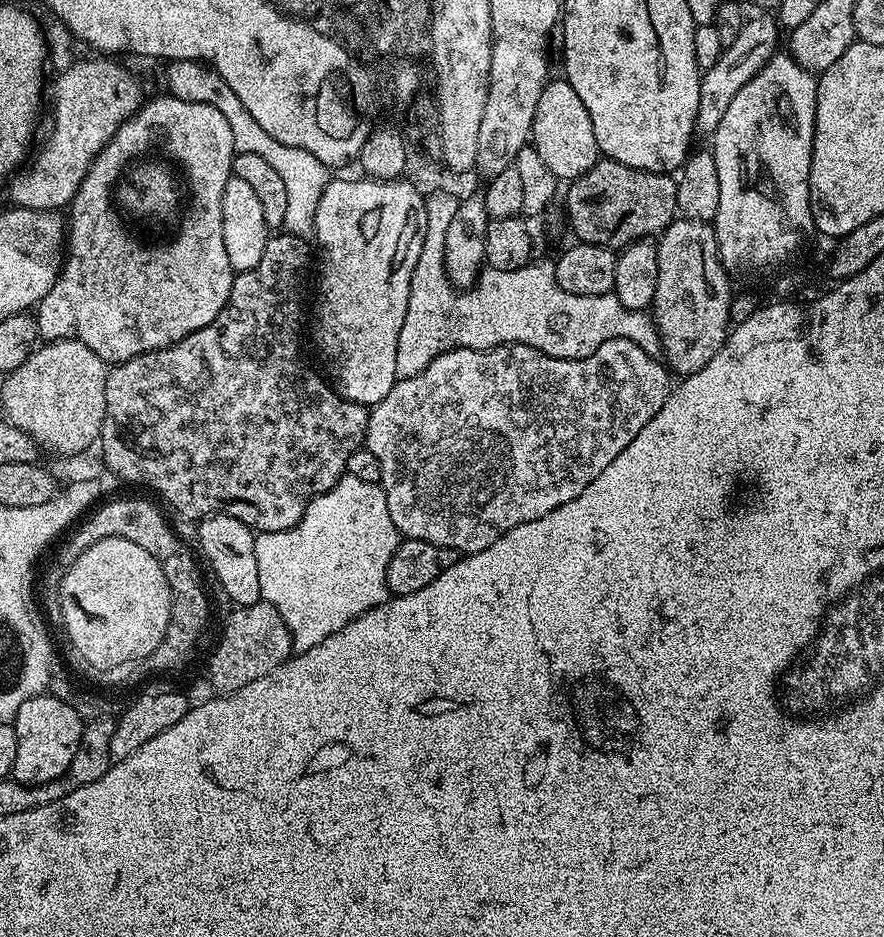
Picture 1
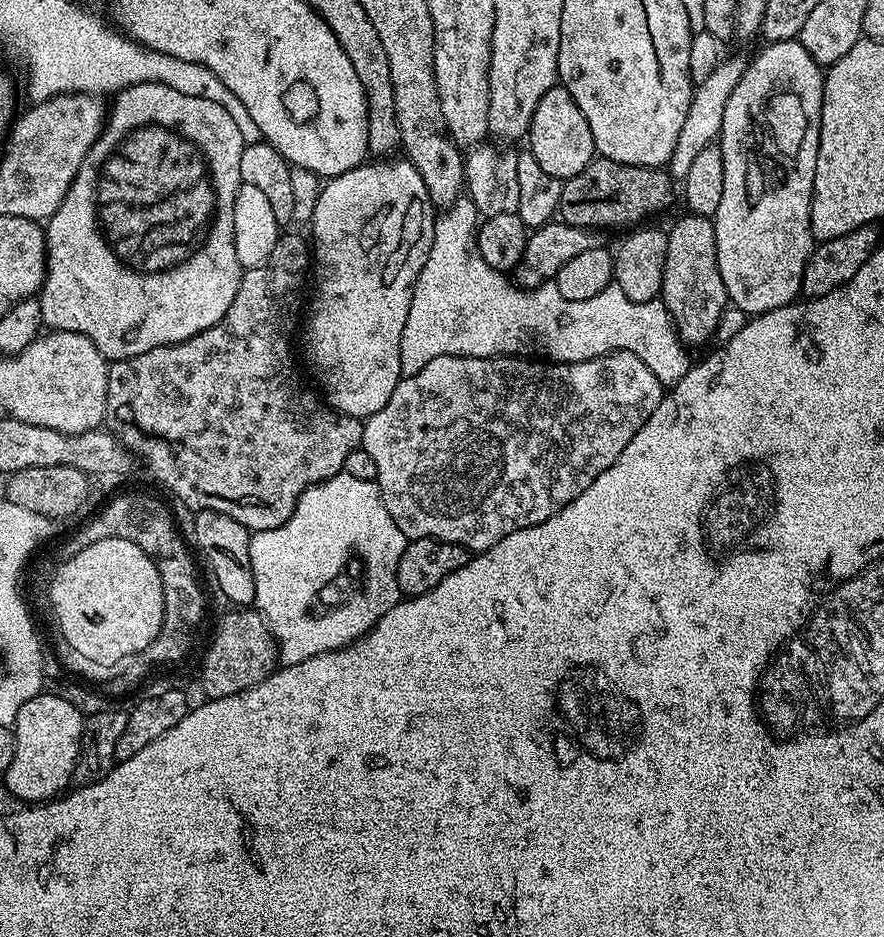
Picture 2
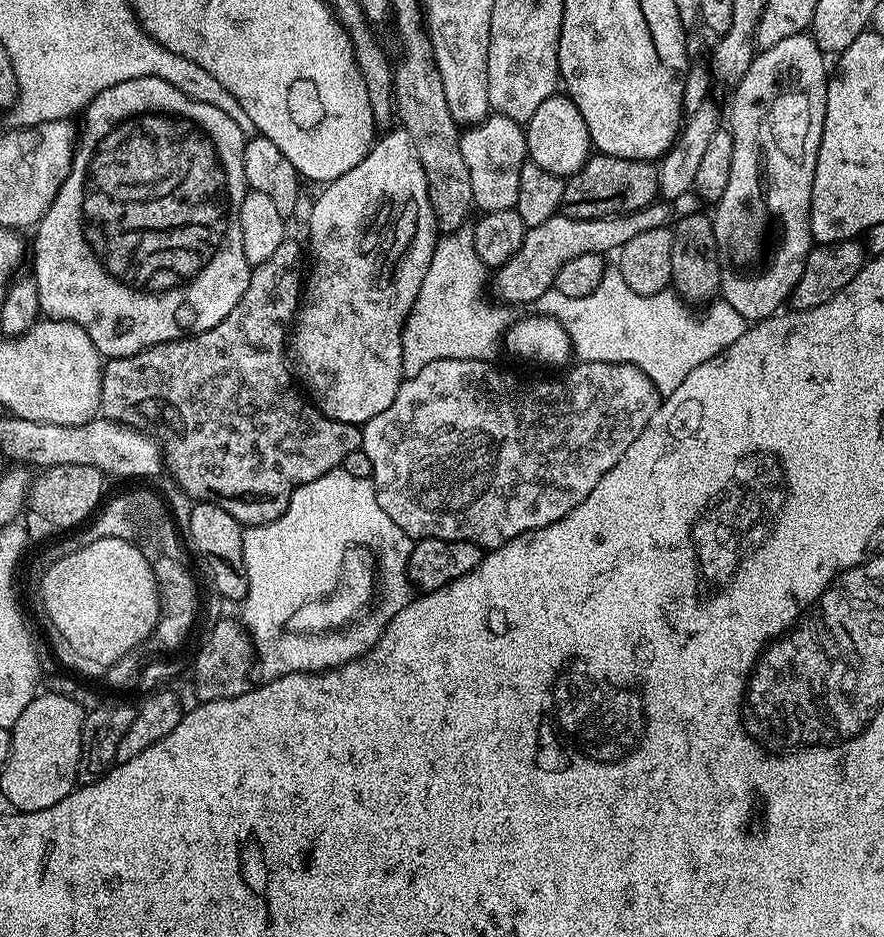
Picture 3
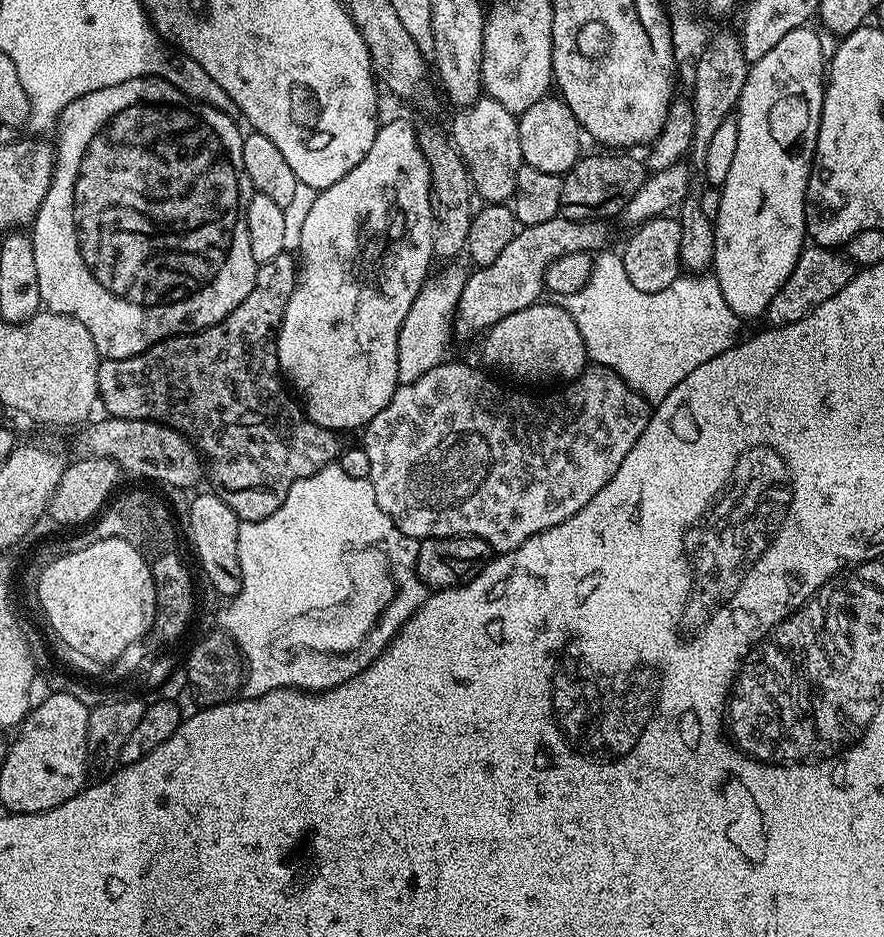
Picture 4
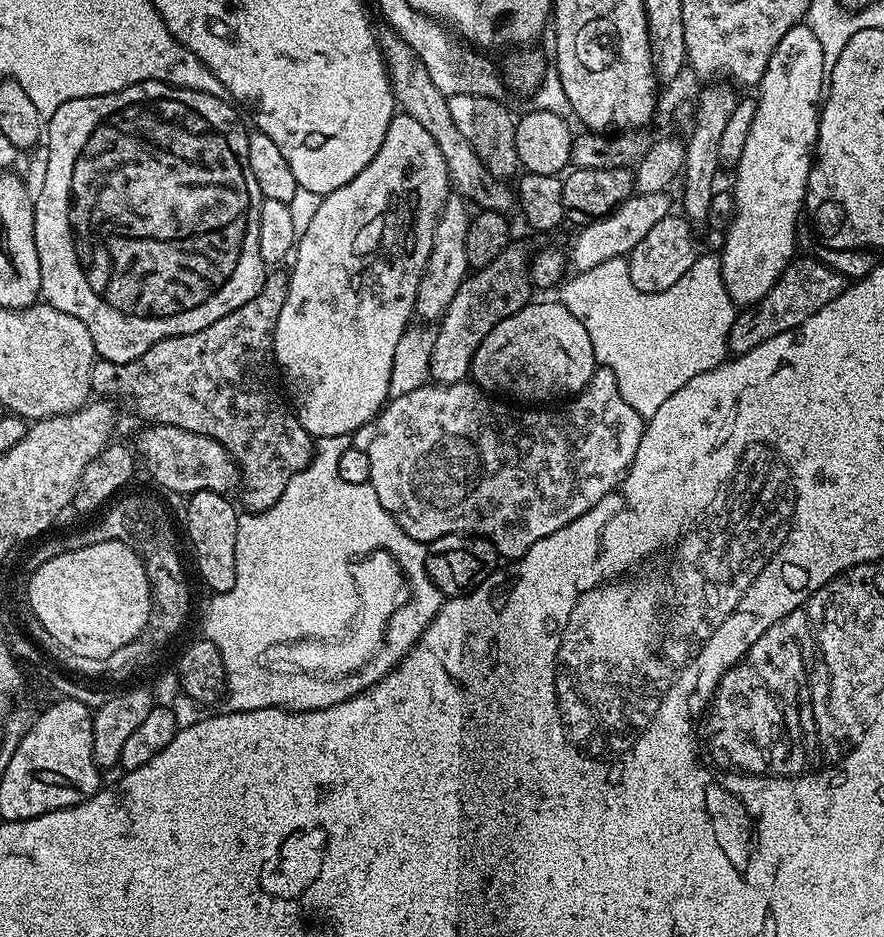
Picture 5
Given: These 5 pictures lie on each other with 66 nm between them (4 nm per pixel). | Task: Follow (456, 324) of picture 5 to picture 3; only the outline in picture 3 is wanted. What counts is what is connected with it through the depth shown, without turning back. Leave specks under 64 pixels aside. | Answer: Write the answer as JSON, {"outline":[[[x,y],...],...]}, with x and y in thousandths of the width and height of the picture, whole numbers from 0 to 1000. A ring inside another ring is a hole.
{"outline":[[[784,203],[769,207],[767,211],[738,215],[724,225],[706,227],[702,231],[690,231],[686,234],[649,234],[647,231],[630,228],[620,233],[612,240],[596,244],[590,261],[577,279],[570,281],[560,289],[559,307],[562,319],[579,324],[604,324],[613,314],[623,311],[628,304],[629,295],[640,281],[655,272],[679,271],[700,268],[713,258],[718,251],[727,247],[761,242],[771,233],[795,225],[796,215]]]}

